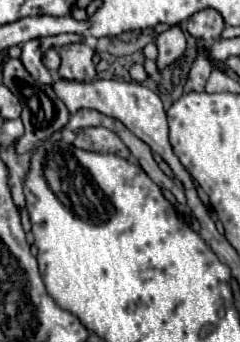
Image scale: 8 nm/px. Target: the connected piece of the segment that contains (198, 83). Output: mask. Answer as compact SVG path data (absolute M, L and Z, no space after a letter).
M197 41L197 47L199 47L199 57L197 61L193 63L191 71L189 71L189 77L187 77L187 83L185 83L185 91L187 93L193 93L193 91L203 91L209 75L211 75L211 65L205 57L205 51L203 51L203 43Z

